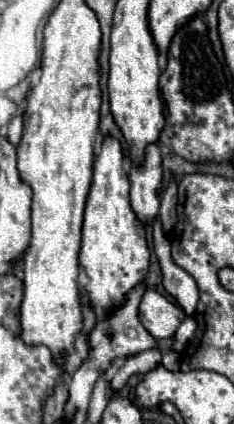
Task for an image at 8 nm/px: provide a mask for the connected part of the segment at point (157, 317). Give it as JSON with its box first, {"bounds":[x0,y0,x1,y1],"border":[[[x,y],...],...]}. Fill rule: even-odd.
{"bounds":[139,289,183,339],"border":[[[147,289],[139,305],[139,319],[155,339],[165,339],[175,335],[183,315],[177,315],[177,305],[159,291]]]}

